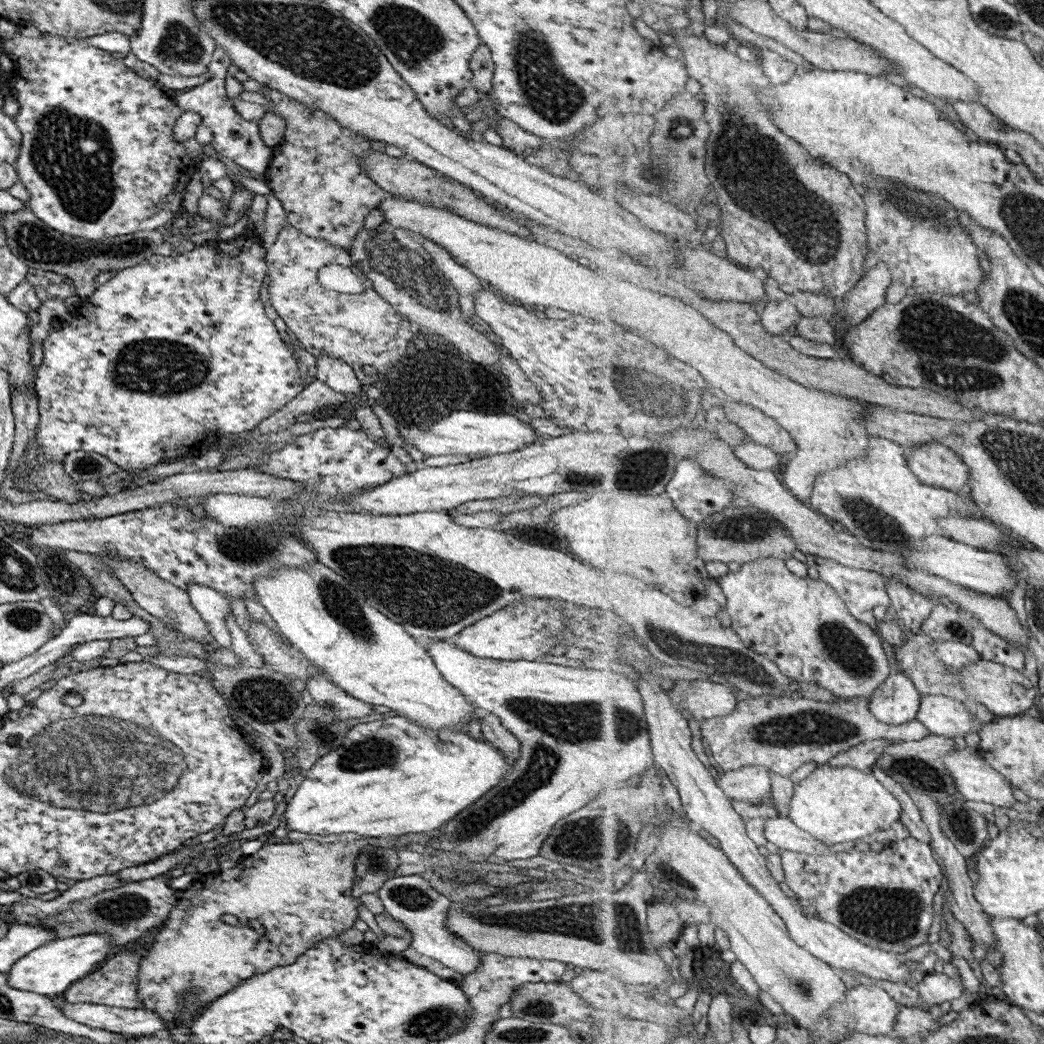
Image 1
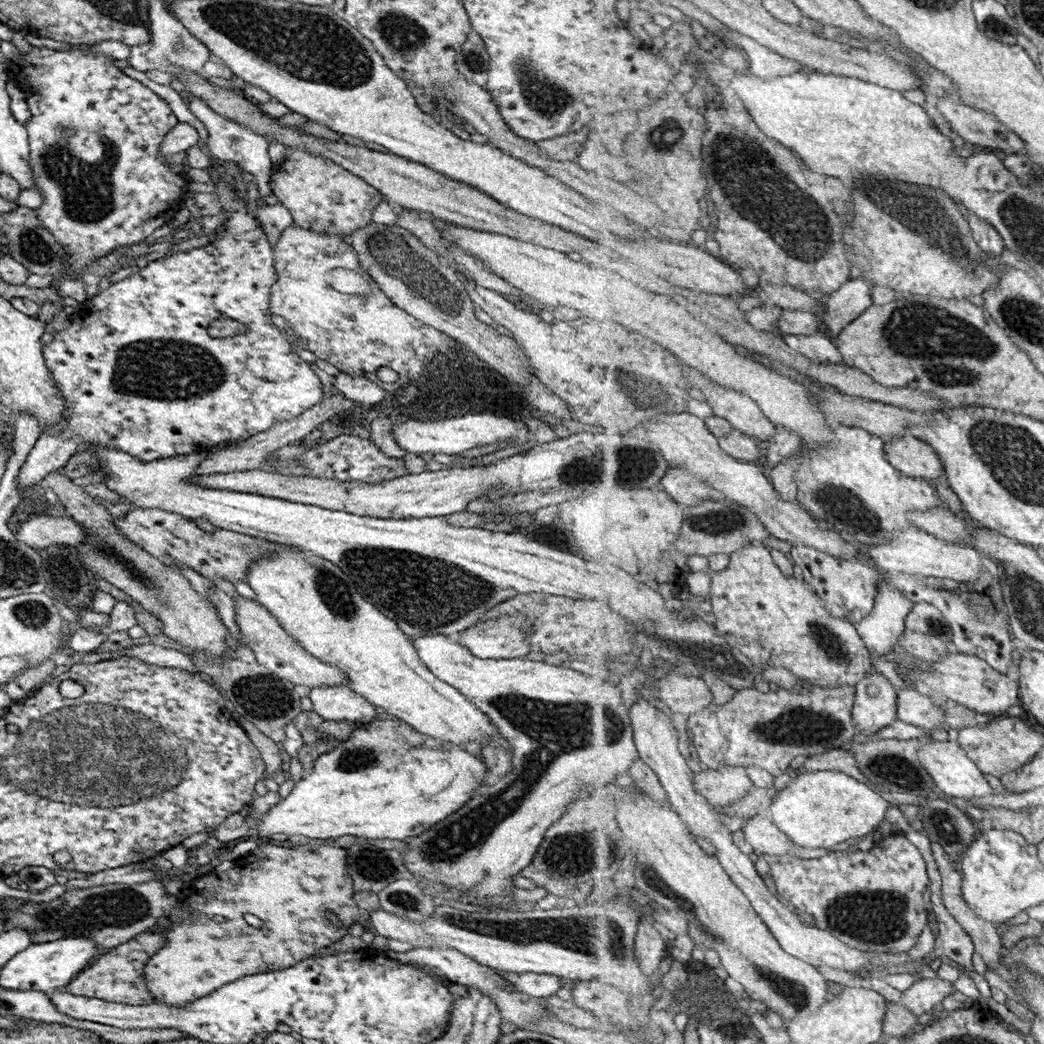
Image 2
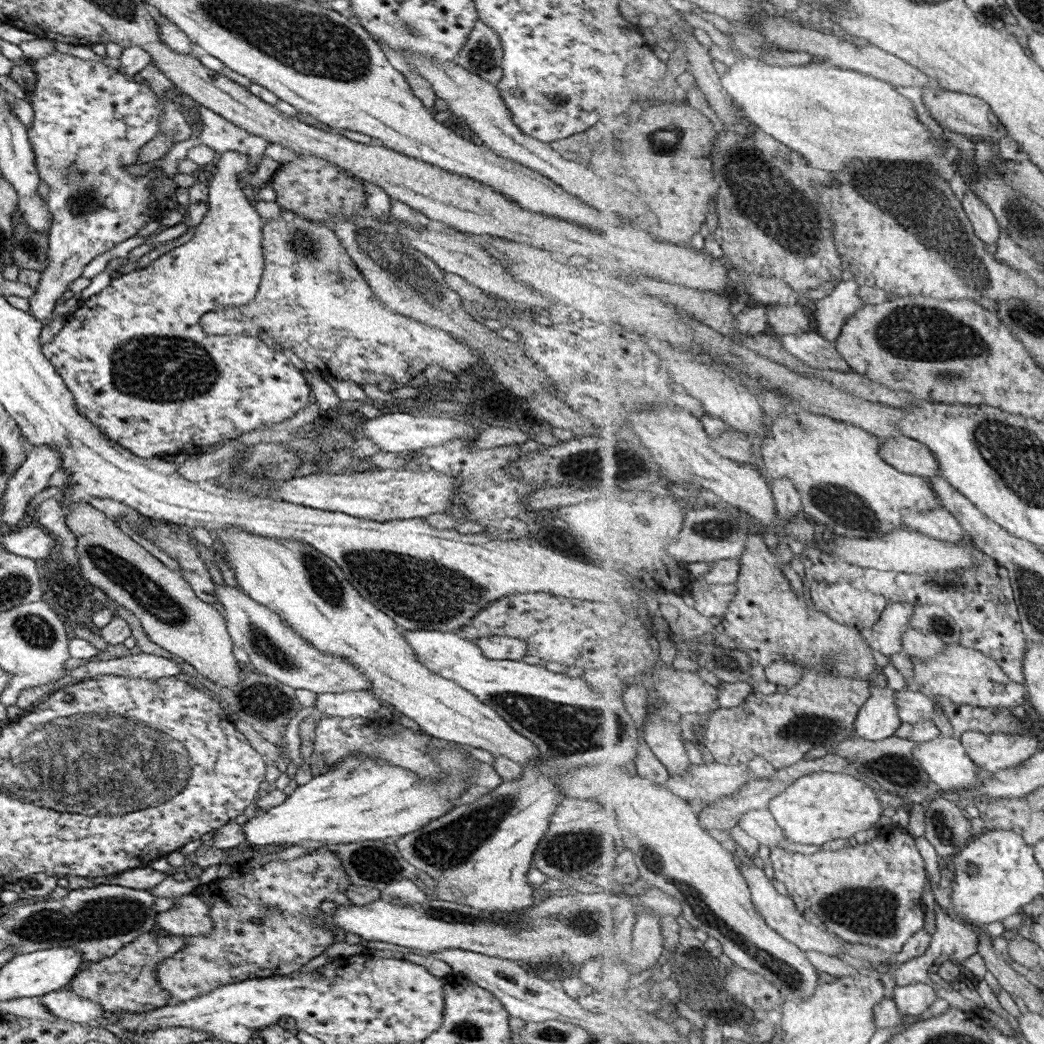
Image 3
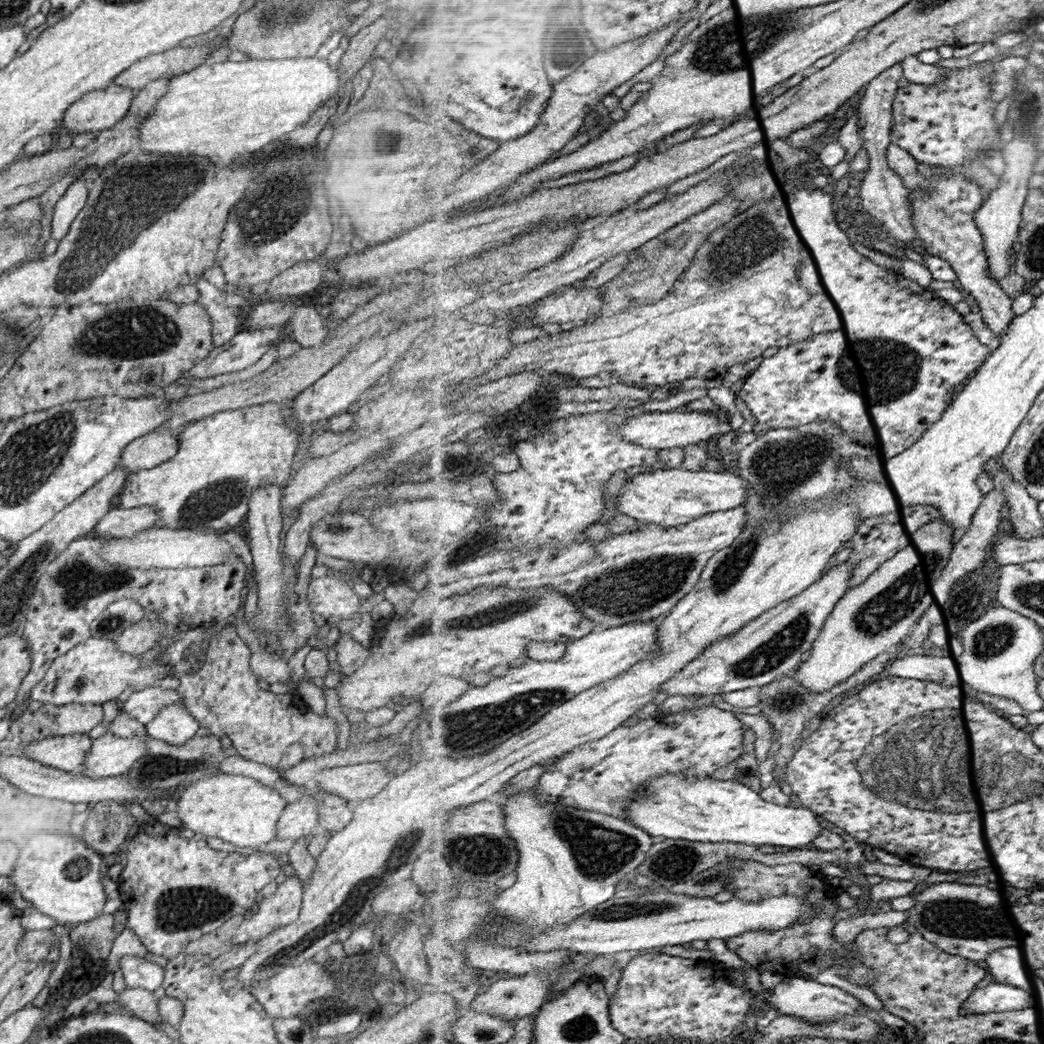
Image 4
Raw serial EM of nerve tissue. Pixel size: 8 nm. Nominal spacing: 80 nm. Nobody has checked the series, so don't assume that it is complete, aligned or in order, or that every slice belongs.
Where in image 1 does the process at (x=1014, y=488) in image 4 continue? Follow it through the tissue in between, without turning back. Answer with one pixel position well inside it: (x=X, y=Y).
(x=167, y=357)

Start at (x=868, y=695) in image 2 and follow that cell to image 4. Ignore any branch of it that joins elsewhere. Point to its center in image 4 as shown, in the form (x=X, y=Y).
(x=171, y=724)

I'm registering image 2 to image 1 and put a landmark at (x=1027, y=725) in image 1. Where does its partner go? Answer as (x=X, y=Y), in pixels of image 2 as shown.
(x=1016, y=724)

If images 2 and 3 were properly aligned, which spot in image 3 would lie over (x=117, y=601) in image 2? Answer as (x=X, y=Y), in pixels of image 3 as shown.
(x=115, y=609)

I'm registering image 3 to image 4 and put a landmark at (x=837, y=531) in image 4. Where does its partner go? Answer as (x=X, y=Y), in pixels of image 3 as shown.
(x=215, y=534)

